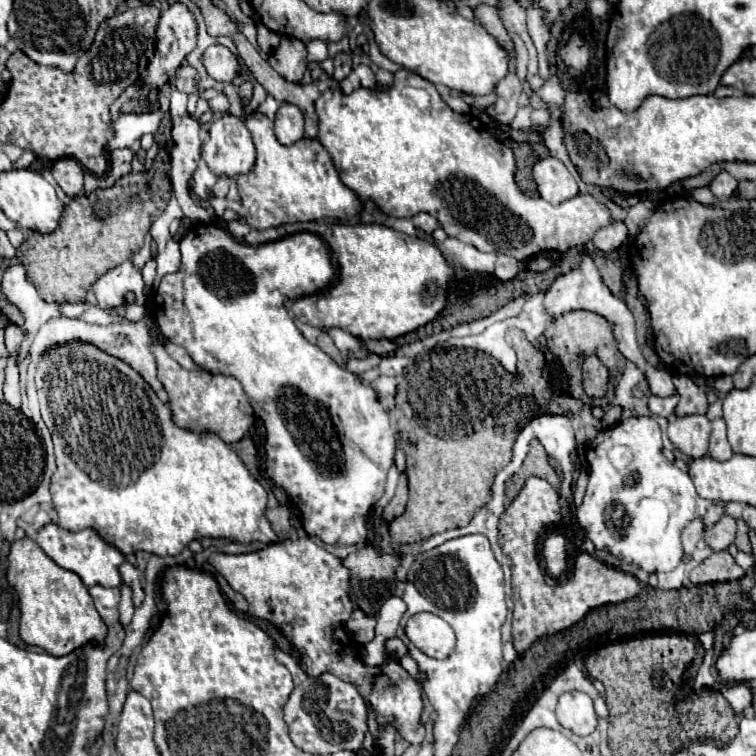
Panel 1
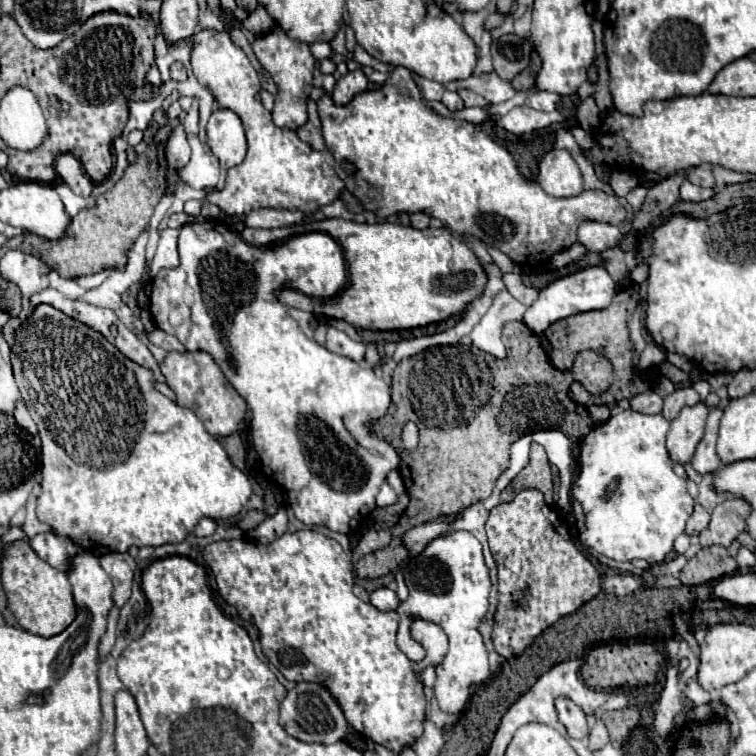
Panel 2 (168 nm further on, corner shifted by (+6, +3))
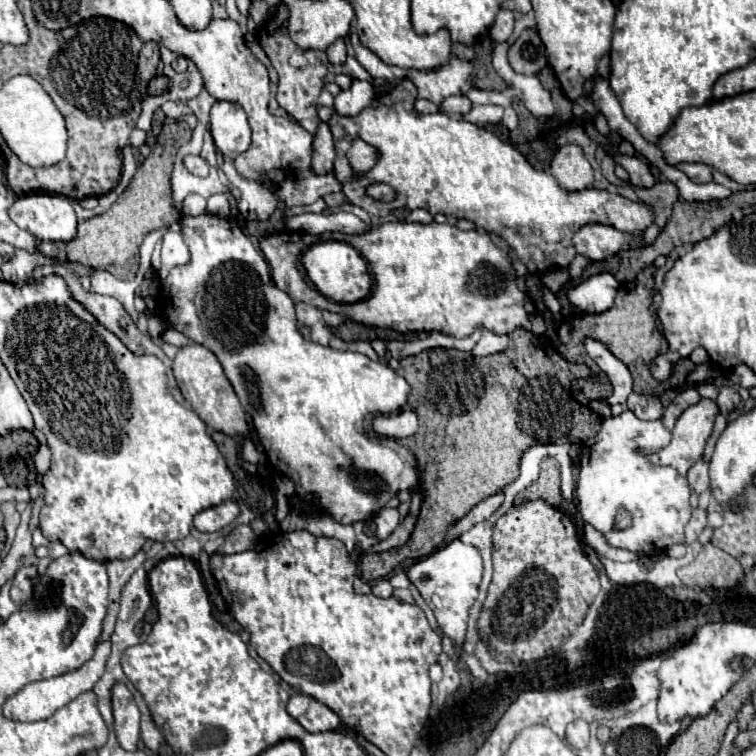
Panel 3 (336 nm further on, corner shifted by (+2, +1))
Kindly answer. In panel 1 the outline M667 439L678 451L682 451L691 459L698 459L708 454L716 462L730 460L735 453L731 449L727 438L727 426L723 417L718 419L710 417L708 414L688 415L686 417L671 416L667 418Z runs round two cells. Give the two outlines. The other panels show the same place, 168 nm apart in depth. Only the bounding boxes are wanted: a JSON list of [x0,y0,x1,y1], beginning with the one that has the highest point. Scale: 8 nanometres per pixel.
[[667,414,711,459],[708,417,735,462]]

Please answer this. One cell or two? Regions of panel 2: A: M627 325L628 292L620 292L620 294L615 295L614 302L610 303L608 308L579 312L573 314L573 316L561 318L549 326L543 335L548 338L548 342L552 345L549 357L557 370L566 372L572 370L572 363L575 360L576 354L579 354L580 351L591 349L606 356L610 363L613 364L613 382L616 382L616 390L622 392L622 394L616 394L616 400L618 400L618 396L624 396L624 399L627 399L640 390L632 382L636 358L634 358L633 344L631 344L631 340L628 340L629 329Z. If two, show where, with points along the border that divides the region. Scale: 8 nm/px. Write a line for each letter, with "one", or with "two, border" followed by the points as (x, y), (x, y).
A: one

